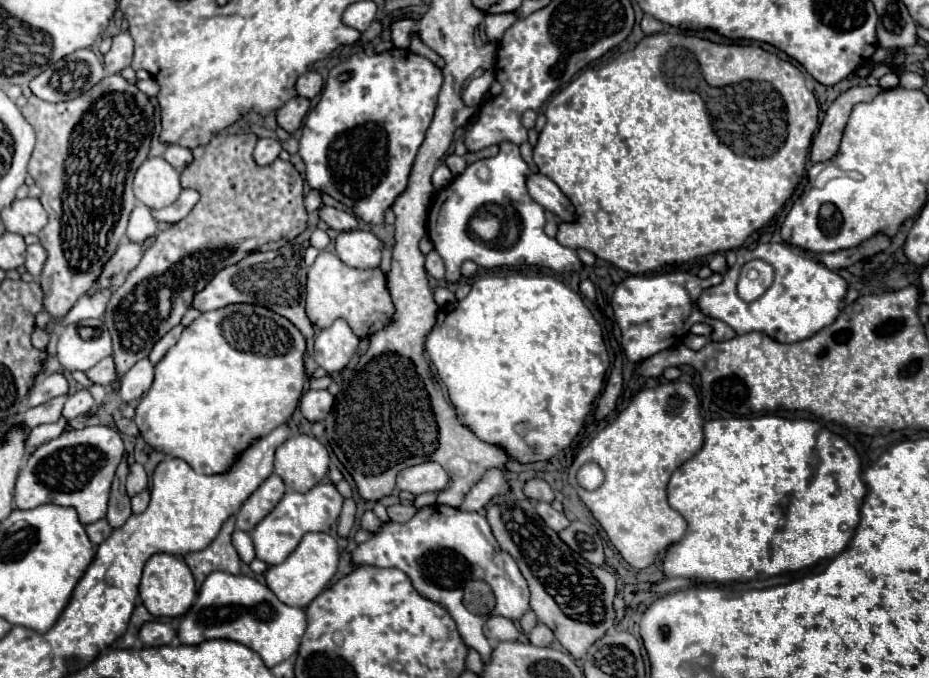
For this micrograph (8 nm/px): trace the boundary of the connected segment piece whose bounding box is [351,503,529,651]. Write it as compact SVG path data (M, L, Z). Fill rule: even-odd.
M439 503L427 505L405 523L383 523L369 541L357 545L351 563L353 567L395 567L407 573L415 591L447 609L463 643L477 651L485 617L501 615L517 621L529 611L527 581L521 577L513 557L495 541L489 521L479 513Z

